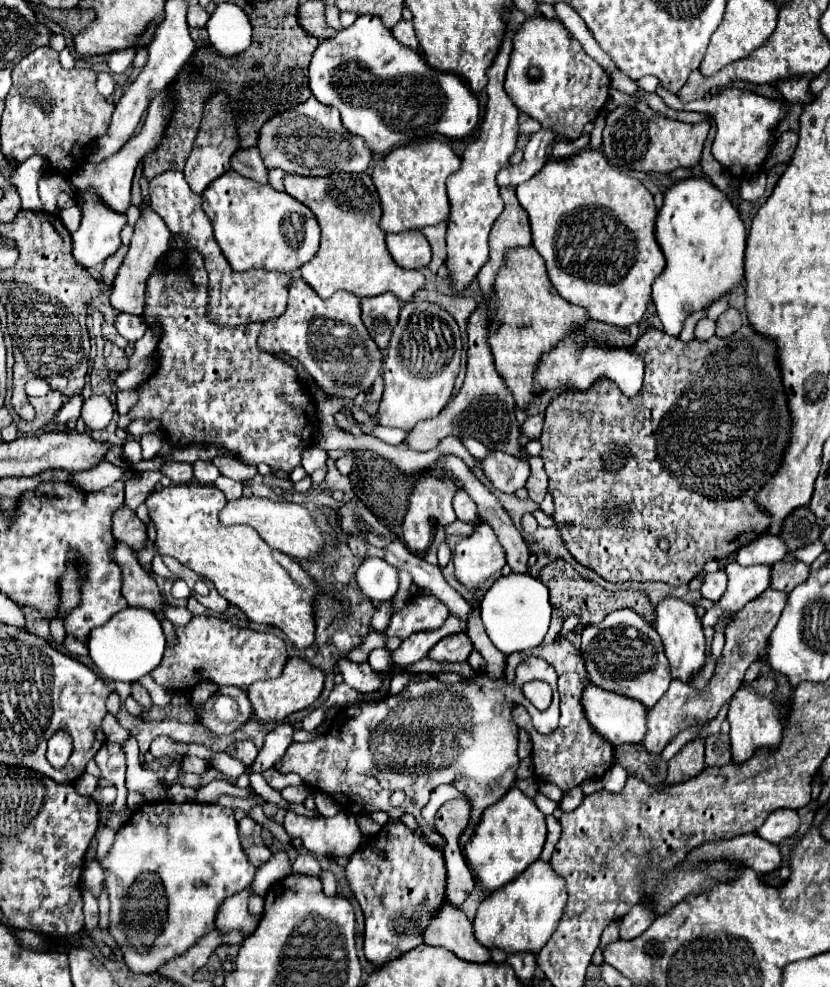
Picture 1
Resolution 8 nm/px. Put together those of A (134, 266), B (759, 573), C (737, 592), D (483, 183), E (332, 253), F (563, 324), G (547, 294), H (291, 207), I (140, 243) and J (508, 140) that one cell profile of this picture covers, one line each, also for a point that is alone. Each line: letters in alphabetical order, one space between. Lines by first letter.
A I
B C
D J
E
F G
H

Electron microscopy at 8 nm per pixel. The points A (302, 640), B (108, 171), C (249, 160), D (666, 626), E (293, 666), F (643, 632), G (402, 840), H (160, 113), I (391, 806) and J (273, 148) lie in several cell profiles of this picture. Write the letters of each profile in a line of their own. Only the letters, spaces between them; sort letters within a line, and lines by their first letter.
A
B H
C
D
E
F
G
I
J

